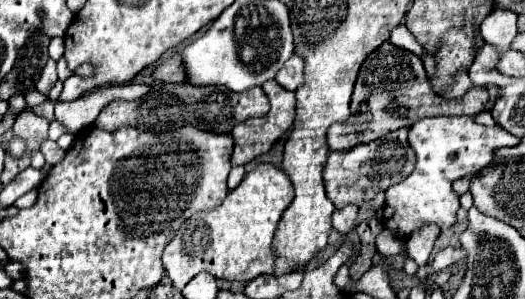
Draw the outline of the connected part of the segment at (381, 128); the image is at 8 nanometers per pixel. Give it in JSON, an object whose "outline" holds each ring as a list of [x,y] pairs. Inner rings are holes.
{"outline":[[[383,43],[361,65],[351,99],[349,121],[331,125],[327,133],[327,143],[331,151],[349,151],[357,145],[371,143],[395,129],[411,127],[415,121],[425,117],[443,117],[443,115],[475,117],[485,109],[487,101],[489,93],[485,87],[469,89],[467,95],[461,97],[461,101],[447,101],[443,97],[435,97],[435,93],[431,93],[431,87],[427,85],[427,73],[421,59],[391,43]]]}

